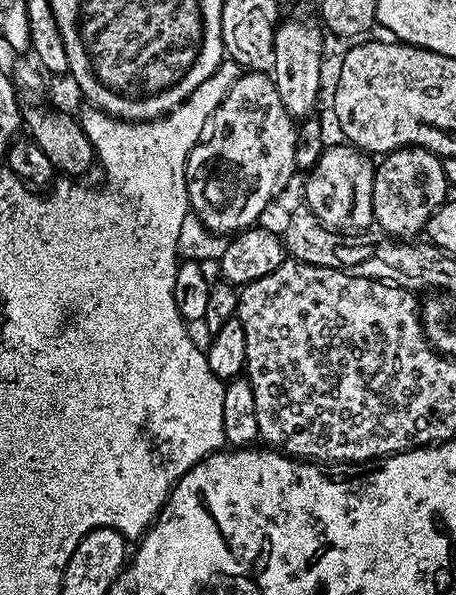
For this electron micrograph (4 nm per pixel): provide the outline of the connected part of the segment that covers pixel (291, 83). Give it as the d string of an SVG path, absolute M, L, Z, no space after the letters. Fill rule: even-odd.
M309 18L282 21L275 30L275 64L271 77L281 95L282 105L293 118L303 118L314 111L323 76L323 36L318 21Z

